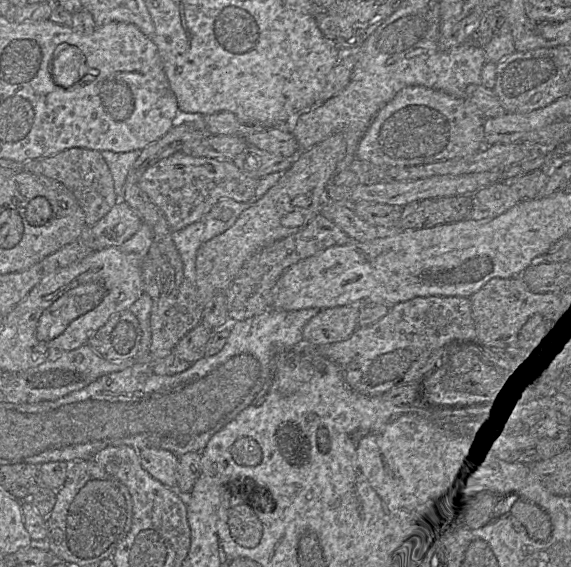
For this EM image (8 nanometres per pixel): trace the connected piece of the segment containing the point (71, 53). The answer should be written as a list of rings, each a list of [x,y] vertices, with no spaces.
[[[68,44],[59,46],[53,55],[51,73],[54,82],[63,88],[76,84],[84,76],[82,51]]]

